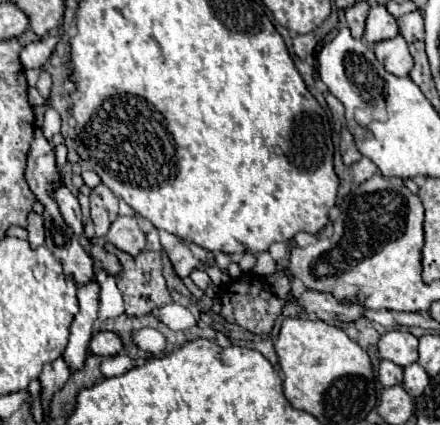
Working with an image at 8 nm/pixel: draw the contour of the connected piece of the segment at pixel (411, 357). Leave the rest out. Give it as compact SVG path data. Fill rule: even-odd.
M390 330L380 338L378 352L380 352L380 356L384 360L392 360L398 366L410 366L410 364L414 364L418 360L418 338L414 334L410 334L408 330L406 332L404 330Z

